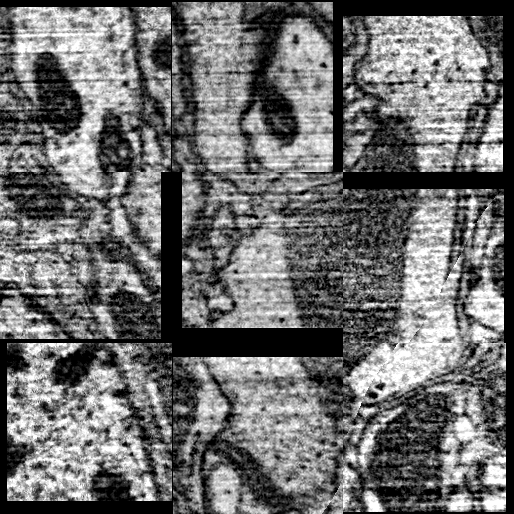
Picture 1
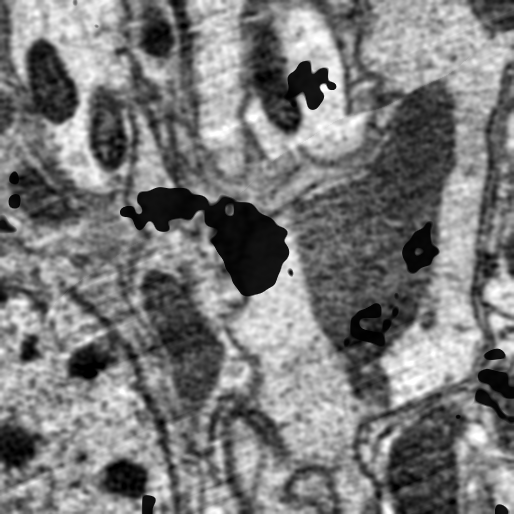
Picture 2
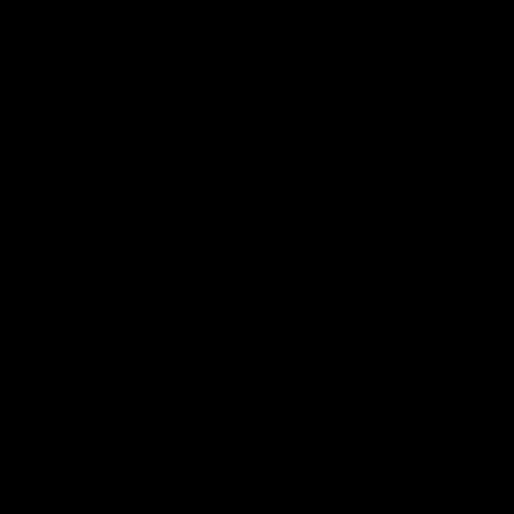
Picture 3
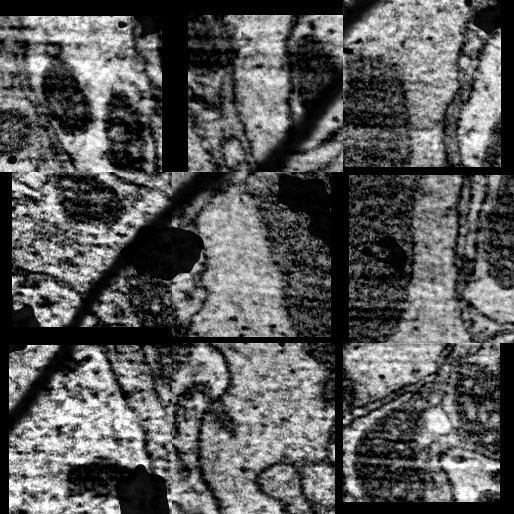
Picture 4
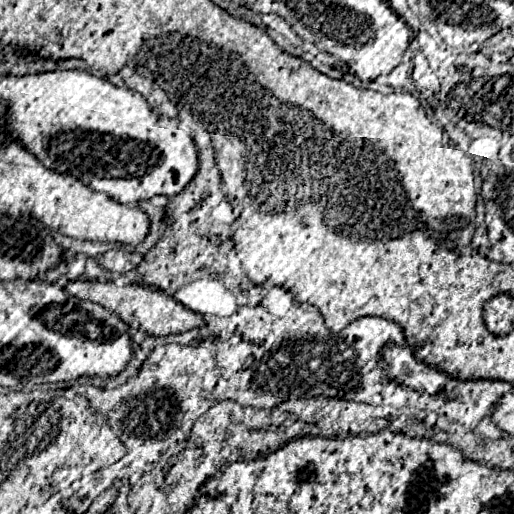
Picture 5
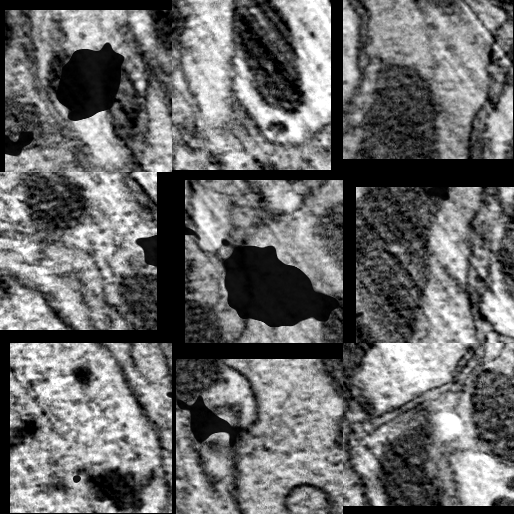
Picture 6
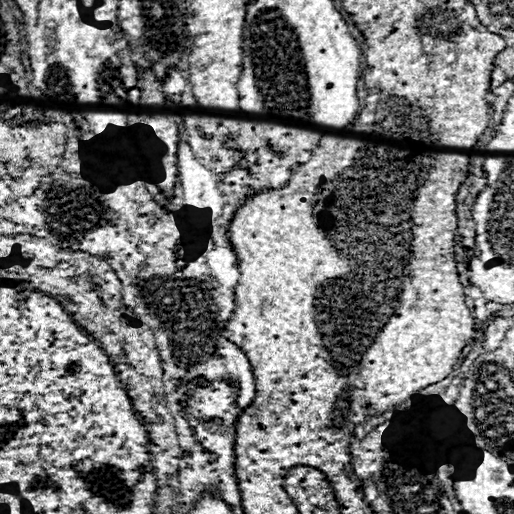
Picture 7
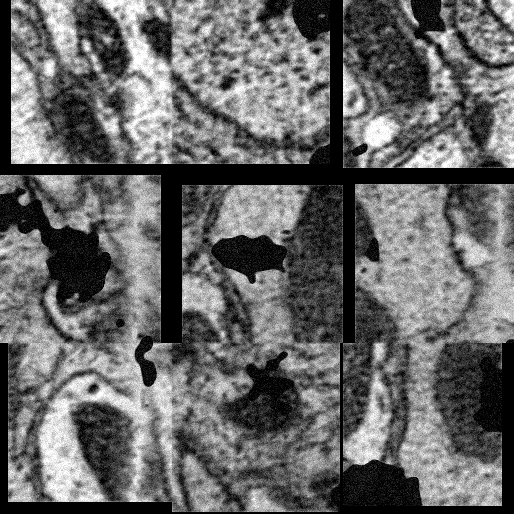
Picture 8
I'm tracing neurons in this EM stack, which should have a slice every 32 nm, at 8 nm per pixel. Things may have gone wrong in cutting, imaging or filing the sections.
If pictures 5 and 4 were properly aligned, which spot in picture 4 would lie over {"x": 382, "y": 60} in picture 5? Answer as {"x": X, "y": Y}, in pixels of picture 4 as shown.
{"x": 491, "y": 303}

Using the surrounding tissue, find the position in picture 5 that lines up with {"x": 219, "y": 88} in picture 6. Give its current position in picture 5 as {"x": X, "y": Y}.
{"x": 109, "y": 214}

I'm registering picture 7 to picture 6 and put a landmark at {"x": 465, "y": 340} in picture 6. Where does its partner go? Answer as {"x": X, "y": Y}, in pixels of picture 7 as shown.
{"x": 454, "y": 308}

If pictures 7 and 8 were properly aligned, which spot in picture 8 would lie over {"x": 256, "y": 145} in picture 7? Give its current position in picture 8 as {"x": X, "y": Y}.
{"x": 118, "y": 344}

